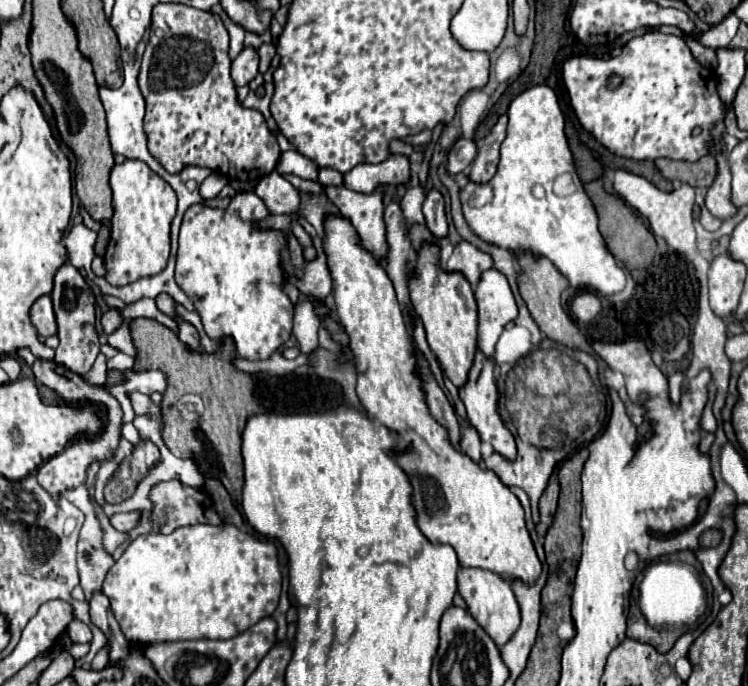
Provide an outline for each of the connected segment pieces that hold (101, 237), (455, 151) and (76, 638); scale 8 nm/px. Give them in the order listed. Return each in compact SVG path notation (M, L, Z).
M103 225L100 231L98 231L98 237L95 244L95 254L97 256L104 256L108 245L108 239L110 239L110 229Z
M458 139L456 145L450 149L448 153L448 165L446 165L446 171L448 175L458 175L458 173L464 173L468 171L470 163L474 161L478 149L476 149L476 143L470 141L470 139Z
M74 619L72 625L68 627L68 635L70 635L72 643L90 643L92 641L92 631L88 629L88 625L84 625L78 619Z

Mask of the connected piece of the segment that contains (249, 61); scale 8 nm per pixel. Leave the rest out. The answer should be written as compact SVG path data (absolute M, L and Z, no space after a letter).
M244 49L234 61L232 61L232 79L236 87L248 85L258 75L258 53L254 49Z

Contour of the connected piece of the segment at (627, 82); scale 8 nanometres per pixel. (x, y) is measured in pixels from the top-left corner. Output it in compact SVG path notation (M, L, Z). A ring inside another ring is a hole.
M648 31L640 37L630 39L622 49L622 55L612 59L572 57L564 63L562 77L580 125L616 157L636 161L656 161L660 157L698 161L700 157L708 155L710 127L716 121L722 121L726 115L726 109L716 93L716 75L696 63L682 37L664 35L660 31ZM612 75L618 75L622 79L616 89L610 89L608 85L608 79ZM696 127L700 127L700 135L694 137L692 133Z

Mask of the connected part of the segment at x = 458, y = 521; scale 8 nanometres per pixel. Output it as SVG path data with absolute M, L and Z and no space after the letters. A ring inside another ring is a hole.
M324 215L324 253L328 259L328 269L332 275L332 291L336 301L338 321L348 335L348 347L354 357L354 367L358 373L356 393L362 401L362 407L368 409L370 417L376 417L388 429L404 433L412 441L410 453L398 457L400 467L408 473L414 487L414 505L418 511L420 531L434 543L452 545L462 567L480 567L502 577L510 579L520 577L522 581L536 581L542 572L542 562L534 551L534 543L528 535L524 523L524 511L518 497L496 477L496 473L482 469L468 455L454 449L444 433L442 425L436 425L428 417L428 407L424 405L424 391L420 389L420 379L416 377L416 361L412 361L412 337L408 337L408 325L404 325L404 313L396 299L392 281L386 275L386 269L380 265L380 259L360 245L360 237L348 217L342 215Z

